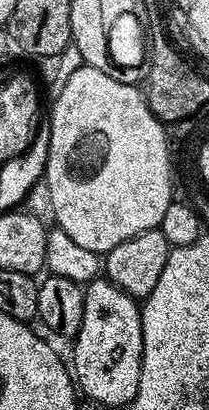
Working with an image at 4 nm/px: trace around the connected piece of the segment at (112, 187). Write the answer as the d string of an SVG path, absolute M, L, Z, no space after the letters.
M82 64L79 69L72 71L68 83L64 83L64 91L60 91L53 98L54 110L48 113L51 123L51 142L48 143L48 157L44 178L47 181L49 194L51 196L52 221L57 228L62 229L64 234L87 251L92 251L99 255L105 255L112 251L120 243L132 239L149 229L157 229L164 219L164 211L168 211L170 206L170 190L172 177L170 177L170 146L163 122L154 117L152 111L146 105L146 98L143 90L134 85L130 85L129 80L118 81L112 75L104 71L96 71L96 67Z

